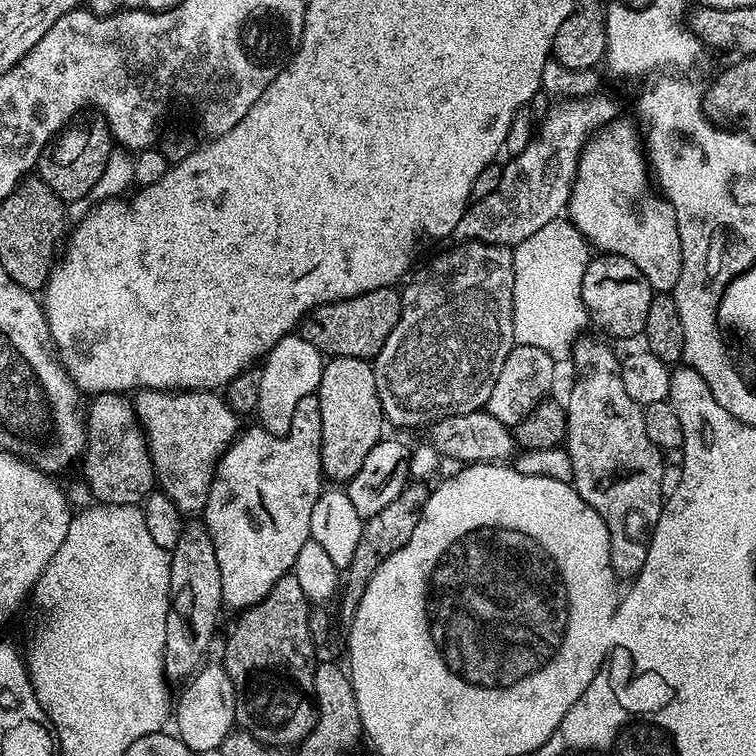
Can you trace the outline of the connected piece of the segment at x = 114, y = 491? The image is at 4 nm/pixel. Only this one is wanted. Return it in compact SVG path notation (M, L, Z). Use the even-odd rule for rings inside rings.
M98 392L86 404L86 431L88 443L84 449L84 480L92 491L92 500L101 504L139 505L153 491L156 475L152 469L152 459L148 453L148 440L136 417L133 401L127 395L118 392Z

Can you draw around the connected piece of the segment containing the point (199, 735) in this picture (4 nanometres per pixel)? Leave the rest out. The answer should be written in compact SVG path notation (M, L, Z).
M205 663L186 684L178 706L174 708L174 720L176 716L176 735L188 749L198 754L217 751L220 744L233 731L236 719L236 691L233 688L233 680L223 663Z

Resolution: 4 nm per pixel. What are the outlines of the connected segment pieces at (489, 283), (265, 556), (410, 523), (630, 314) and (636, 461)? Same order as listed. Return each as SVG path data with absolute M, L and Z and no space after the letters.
M480 240L460 242L452 247L456 248L434 257L425 268L417 267L411 273L400 292L398 322L372 364L383 419L396 428L420 428L423 424L424 428L447 416L483 409L498 374L502 374L502 366L506 366L510 350L516 344L512 317L512 248L503 244L484 244Z
M245 427L237 435L216 465L216 479L202 513L202 521L213 539L217 551L218 567L221 571L221 598L229 608L243 610L254 606L278 582L278 578L289 575L298 558L298 550L310 538L310 514L322 493L320 480L324 476L320 449L304 440L292 440L286 436L275 436L264 428Z
M409 482L404 485L398 498L394 498L394 502L390 502L390 506L385 506L383 510L378 510L378 514L367 517L363 521L361 537L358 546L355 547L354 558L350 560L348 568L343 569L342 572L342 589L338 594L341 629L351 628L354 614L358 610L358 602L362 602L362 594L366 594L366 586L370 582L370 578L374 578L378 566L382 566L382 562L386 562L386 558L390 558L390 554L394 554L394 550L406 546L410 534L414 534L414 526L418 526L420 521L419 511L428 501L429 491L427 483Z
M600 254L589 259L586 274L582 278L582 302L588 311L588 319L612 336L639 337L646 326L646 314L654 295L650 282L634 262L621 256Z
M584 334L572 347L571 359L580 364L596 364L585 376L576 380L576 385L568 392L566 411L568 414L568 439L566 447L570 454L570 462L574 466L572 487L582 499L606 522L606 530L610 534L610 566L617 577L634 578L642 570L646 562L646 554L650 550L650 538L654 526L664 509L666 488L660 483L664 480L665 453L650 440L646 434L644 421L645 409L630 394L624 385L620 371L621 361L616 361L616 352L608 344Z

